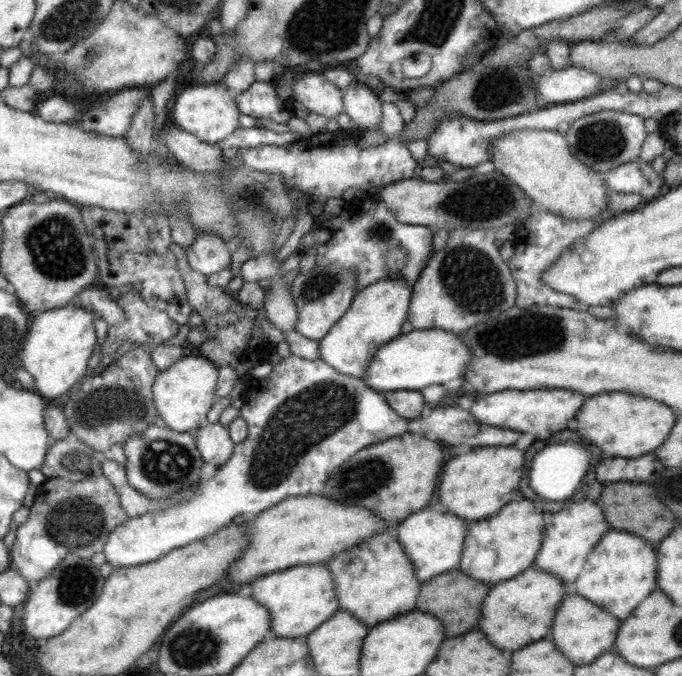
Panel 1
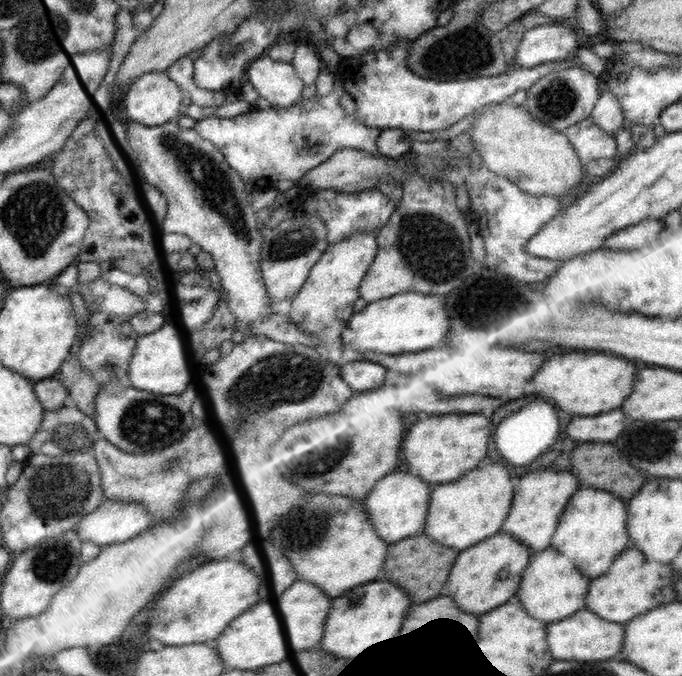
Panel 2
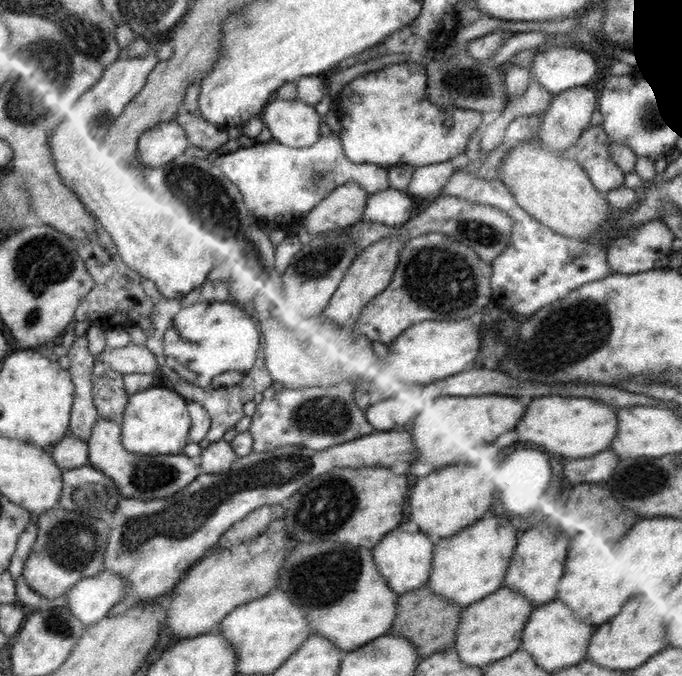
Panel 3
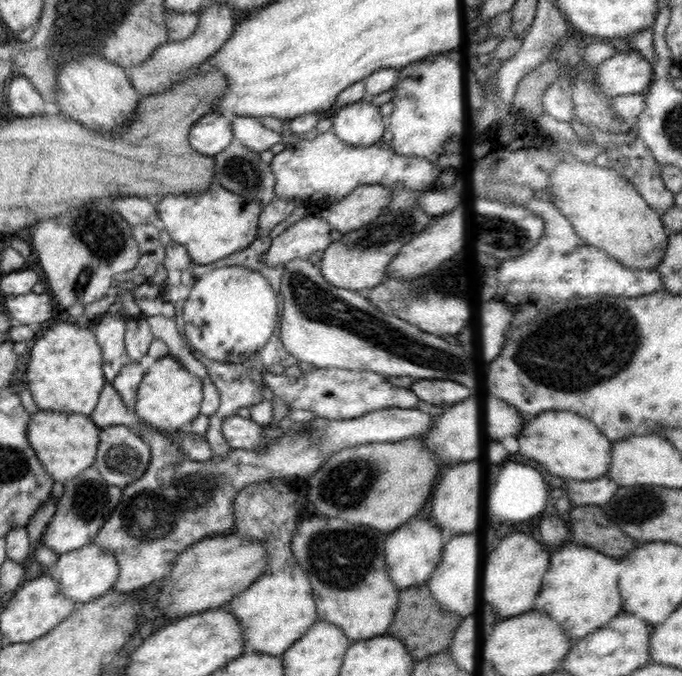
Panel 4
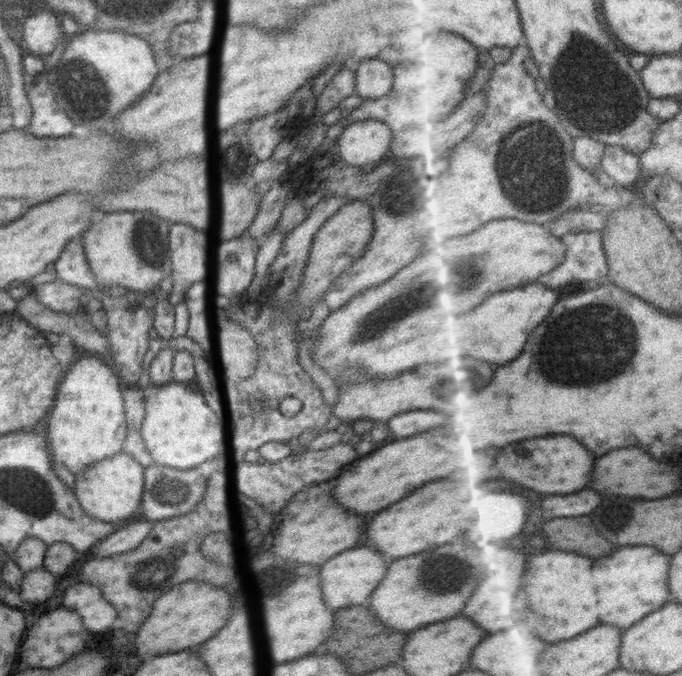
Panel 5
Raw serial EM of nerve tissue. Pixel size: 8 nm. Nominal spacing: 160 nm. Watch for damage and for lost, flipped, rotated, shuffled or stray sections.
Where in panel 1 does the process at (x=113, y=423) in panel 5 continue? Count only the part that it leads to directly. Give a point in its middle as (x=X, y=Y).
(x=59, y=341)

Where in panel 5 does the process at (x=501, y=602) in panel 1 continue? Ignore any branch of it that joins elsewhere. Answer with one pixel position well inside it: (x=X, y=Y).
(x=440, y=651)

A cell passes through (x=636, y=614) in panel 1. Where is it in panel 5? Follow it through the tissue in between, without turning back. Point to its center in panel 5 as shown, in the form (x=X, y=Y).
(x=574, y=665)

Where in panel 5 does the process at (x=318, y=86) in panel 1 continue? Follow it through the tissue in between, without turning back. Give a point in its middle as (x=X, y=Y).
(x=362, y=143)

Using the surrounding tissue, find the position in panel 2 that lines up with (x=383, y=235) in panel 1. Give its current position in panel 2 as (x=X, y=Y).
(x=335, y=206)

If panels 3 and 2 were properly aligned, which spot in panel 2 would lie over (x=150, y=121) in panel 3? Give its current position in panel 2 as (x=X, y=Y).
(x=143, y=82)

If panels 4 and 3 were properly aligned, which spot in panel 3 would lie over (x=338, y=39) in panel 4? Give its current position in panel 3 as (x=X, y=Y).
(x=269, y=40)

